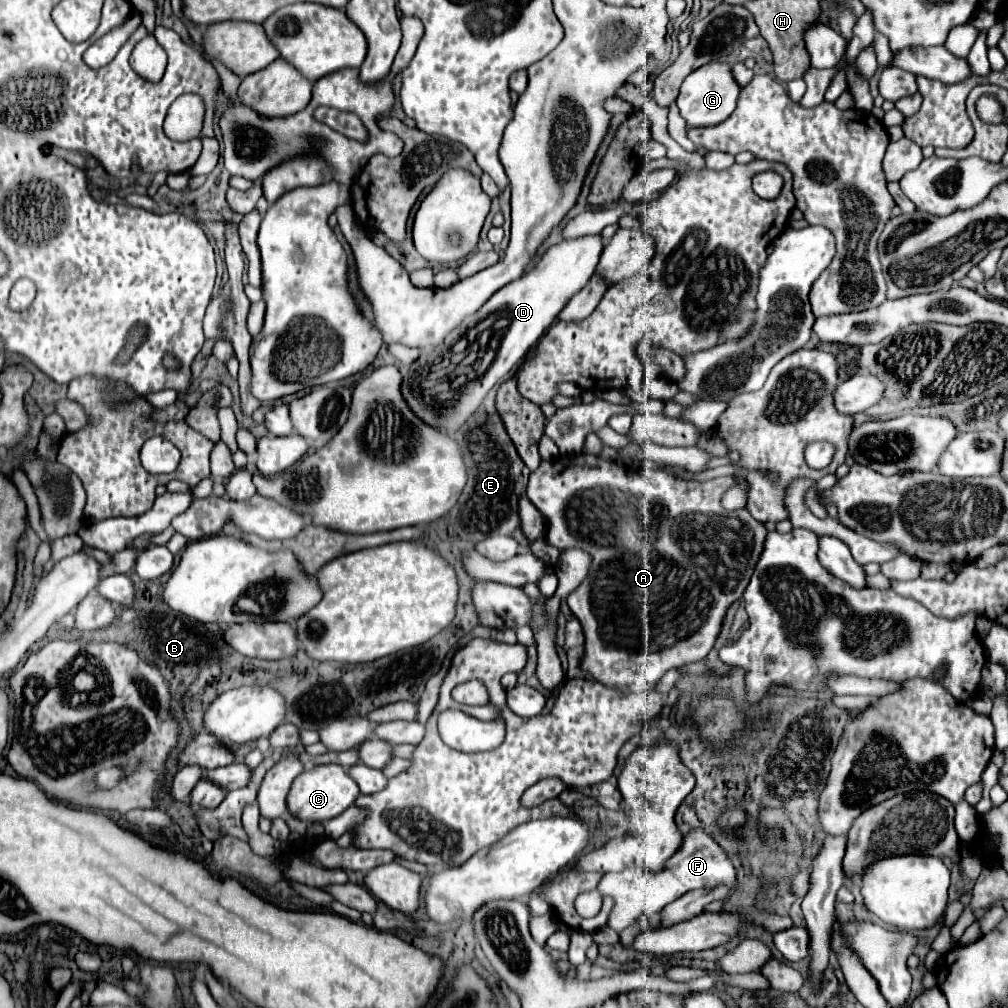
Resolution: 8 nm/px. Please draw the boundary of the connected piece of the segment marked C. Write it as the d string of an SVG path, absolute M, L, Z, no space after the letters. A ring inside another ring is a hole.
M324 764L312 770L304 770L294 780L294 786L288 794L288 812L304 822L326 822L342 814L346 808L350 808L358 796L358 784L354 782L354 778L350 778L346 768L338 764Z

